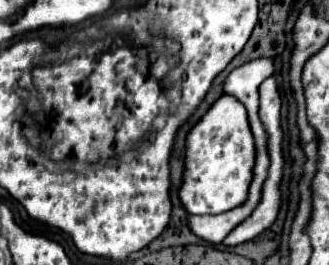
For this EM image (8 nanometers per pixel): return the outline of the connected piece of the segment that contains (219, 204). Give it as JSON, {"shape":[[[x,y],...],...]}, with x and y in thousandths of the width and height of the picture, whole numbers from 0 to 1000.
{"shape":[[[675,362],[620,445],[578,491],[565,528],[565,649],[541,725],[578,808],[675,808],[736,777],[754,755],[754,709],[772,664],[778,551],[754,468],[748,408],[711,362]]]}

